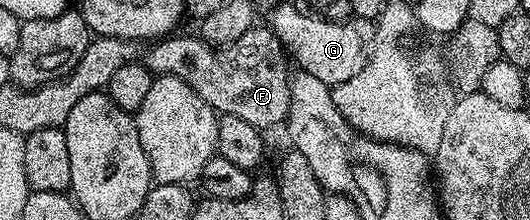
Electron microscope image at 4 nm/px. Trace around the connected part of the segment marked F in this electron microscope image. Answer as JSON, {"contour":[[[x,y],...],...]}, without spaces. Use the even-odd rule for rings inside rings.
{"contour":[[[270,28],[249,30],[236,40],[236,44],[217,48],[198,36],[176,37],[161,37],[144,54],[146,67],[155,76],[167,74],[184,80],[219,115],[240,116],[257,130],[266,132],[269,126],[281,127],[286,122],[290,107],[291,63],[287,50]]]}

